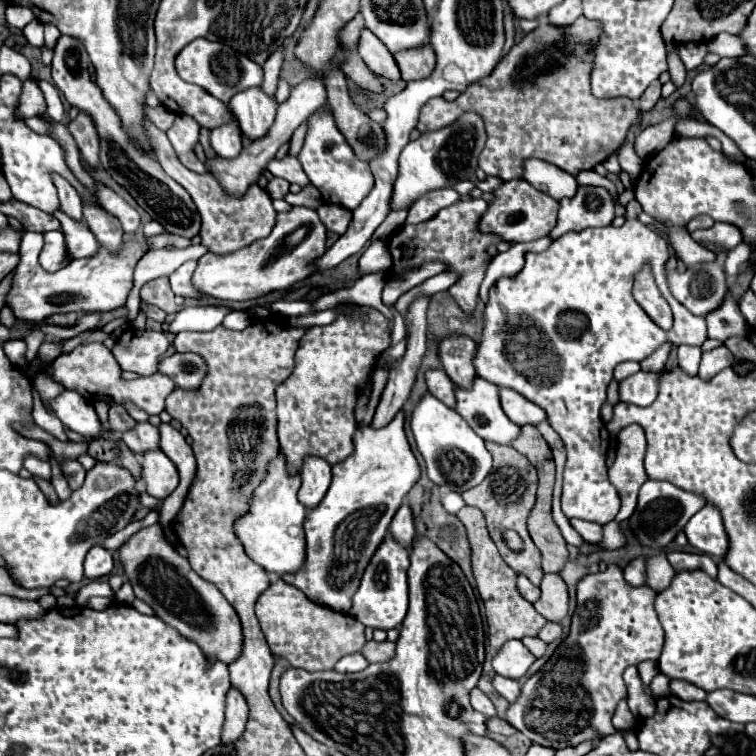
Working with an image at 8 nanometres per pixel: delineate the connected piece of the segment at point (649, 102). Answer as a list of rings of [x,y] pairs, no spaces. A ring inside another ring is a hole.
[[[654,81],[654,85],[650,85],[644,91],[644,95],[640,97],[640,111],[652,111],[654,109],[654,105],[660,99],[660,89],[662,89],[662,83],[660,81]]]

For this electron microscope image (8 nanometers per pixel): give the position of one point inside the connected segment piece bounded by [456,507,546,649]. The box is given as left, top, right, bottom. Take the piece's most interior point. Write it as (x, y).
(509, 615)

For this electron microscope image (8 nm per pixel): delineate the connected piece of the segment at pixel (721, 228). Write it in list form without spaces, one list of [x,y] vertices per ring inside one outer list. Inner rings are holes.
[[[714,223],[714,227],[702,231],[702,233],[692,233],[694,239],[698,241],[714,241],[714,243],[720,243],[726,251],[734,249],[744,237],[740,233],[740,229],[732,227],[730,223]]]

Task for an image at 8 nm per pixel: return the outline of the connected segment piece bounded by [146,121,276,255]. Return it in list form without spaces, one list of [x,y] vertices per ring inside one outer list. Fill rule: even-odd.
[[[146,121],[146,133],[150,133],[150,145],[154,145],[154,155],[156,161],[160,163],[160,167],[176,181],[180,183],[192,197],[192,201],[198,207],[198,213],[202,217],[202,229],[200,229],[200,237],[202,237],[202,245],[216,253],[216,255],[224,255],[224,253],[232,253],[236,249],[242,249],[246,245],[250,245],[256,239],[266,237],[272,227],[274,227],[274,219],[276,219],[276,211],[272,207],[272,199],[270,195],[260,189],[258,185],[250,185],[250,189],[246,191],[246,195],[242,197],[230,197],[222,191],[220,183],[210,175],[210,173],[190,173],[176,157],[168,137],[164,131],[158,131],[150,121]]]

